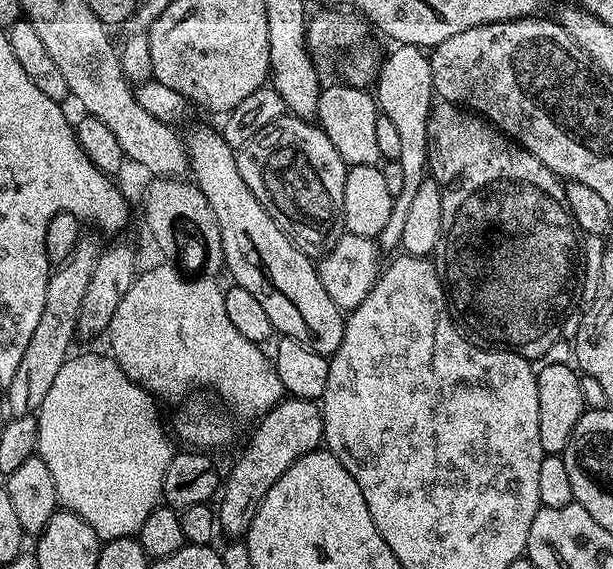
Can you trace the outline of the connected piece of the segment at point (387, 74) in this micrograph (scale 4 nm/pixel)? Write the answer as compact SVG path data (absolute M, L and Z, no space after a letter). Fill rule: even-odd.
M404 45L394 46L394 51L389 56L384 56L381 64L381 72L377 75L375 84L375 98L380 114L387 117L387 121L395 124L395 130L399 133L400 152L396 162L403 165L403 193L399 193L393 201L391 217L387 221L383 233L379 236L379 247L382 252L396 252L401 245L403 229L405 228L407 212L411 209L411 197L415 197L415 189L427 178L427 168L429 165L429 134L427 125L429 124L429 112L435 106L435 92L431 81L431 65L428 54L420 47L406 47Z

